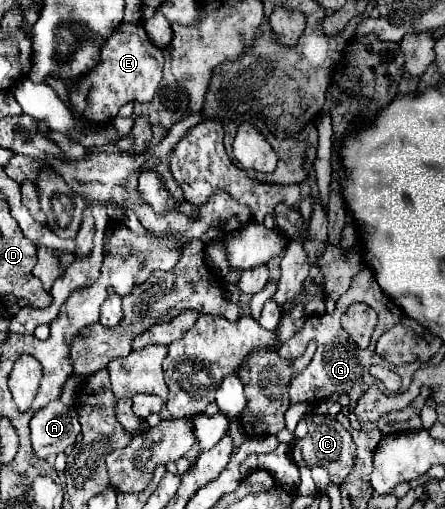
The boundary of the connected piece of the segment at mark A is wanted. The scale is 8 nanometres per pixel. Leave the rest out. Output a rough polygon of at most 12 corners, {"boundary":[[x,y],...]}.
{"boundary":[[53,401],[31,423],[37,457],[63,453],[81,433],[77,411]]}

